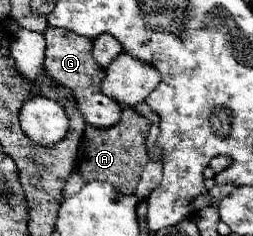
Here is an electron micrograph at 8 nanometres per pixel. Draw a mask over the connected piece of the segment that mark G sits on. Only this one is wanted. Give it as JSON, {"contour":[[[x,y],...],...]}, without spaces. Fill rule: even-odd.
{"contour":[[[48,27],[44,31],[44,39],[46,39],[46,61],[44,61],[46,75],[50,75],[50,79],[54,79],[58,85],[70,89],[84,121],[98,129],[108,129],[116,125],[120,121],[122,107],[114,99],[106,97],[100,89],[106,71],[92,57],[92,39],[80,37],[68,29],[58,29],[58,27]]]}

